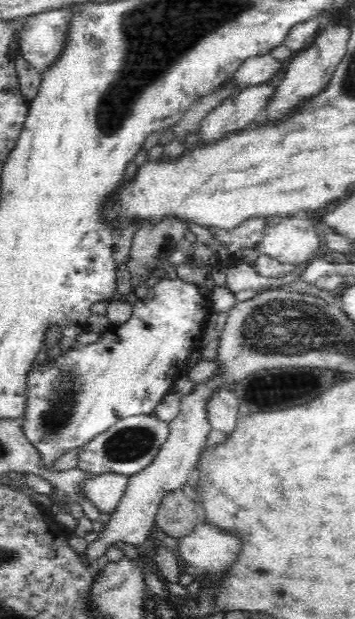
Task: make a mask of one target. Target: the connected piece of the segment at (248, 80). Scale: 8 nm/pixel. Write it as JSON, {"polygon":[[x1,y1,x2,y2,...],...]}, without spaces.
{"polygon":[[272,53,249,58,233,72,232,81,241,88,259,85,265,80,273,79,281,69,281,63,282,59,275,58]]}

